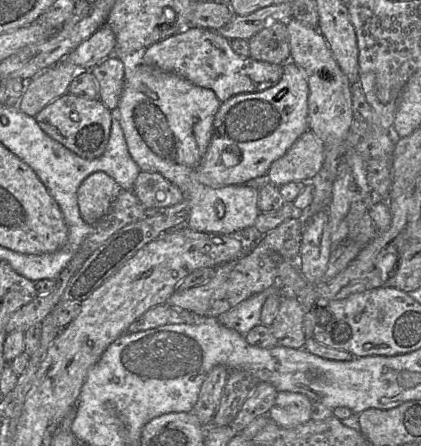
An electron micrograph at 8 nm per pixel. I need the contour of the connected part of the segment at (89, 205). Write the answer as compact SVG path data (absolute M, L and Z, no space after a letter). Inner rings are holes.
M105 172L89 175L77 191L79 212L83 220L89 225L95 225L108 213L120 190L120 186Z

